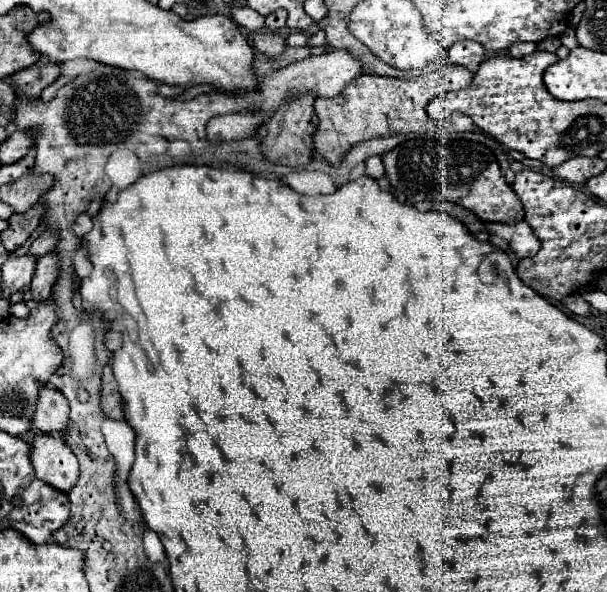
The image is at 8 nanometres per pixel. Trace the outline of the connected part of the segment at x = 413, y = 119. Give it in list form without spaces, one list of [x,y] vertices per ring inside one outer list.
[[[457,65],[443,67],[409,81],[379,75],[359,75],[337,97],[315,99],[315,113],[319,117],[315,149],[327,163],[339,165],[349,149],[371,137],[389,137],[397,133],[445,133],[453,123],[431,119],[425,111],[427,101],[435,95],[465,89],[471,85],[471,79],[473,73]]]

